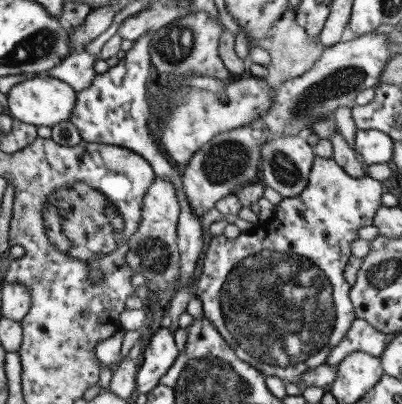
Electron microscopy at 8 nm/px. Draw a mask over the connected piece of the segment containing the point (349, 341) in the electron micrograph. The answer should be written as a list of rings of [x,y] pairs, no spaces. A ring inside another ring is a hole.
[[[354,318],[343,338],[329,351],[324,363],[327,366],[336,366],[351,351],[378,356],[386,345],[386,340],[386,336],[374,329],[368,322]]]

